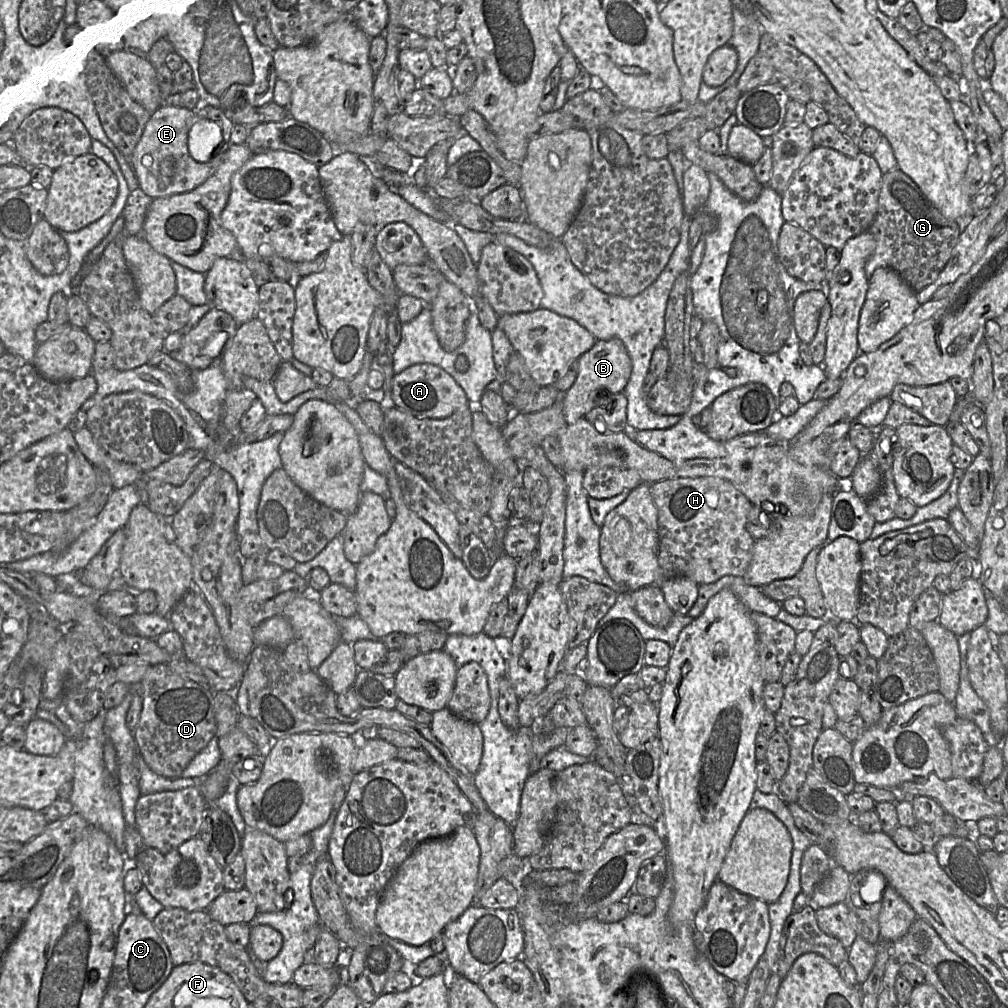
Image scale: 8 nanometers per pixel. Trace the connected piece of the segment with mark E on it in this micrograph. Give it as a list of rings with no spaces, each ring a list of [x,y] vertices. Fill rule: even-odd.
[[[162,105],[150,115],[130,163],[140,188],[151,198],[167,197],[197,188],[213,175],[225,160],[225,152],[218,148],[207,162],[198,162],[191,156],[188,134],[197,117],[195,110]]]

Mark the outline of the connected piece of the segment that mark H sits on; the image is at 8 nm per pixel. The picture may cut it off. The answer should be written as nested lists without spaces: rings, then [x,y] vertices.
[[[697,477],[697,478],[676,478],[666,479],[655,482],[650,485],[650,493],[653,502],[658,511],[658,535],[659,535],[659,550],[658,550],[658,566],[657,566],[657,581],[655,585],[660,587],[660,584],[670,578],[677,576],[685,576],[697,583],[711,584],[724,576],[741,576],[743,577],[750,565],[755,539],[749,534],[746,529],[746,522],[752,504],[746,496],[735,488],[735,486],[718,477]]]

